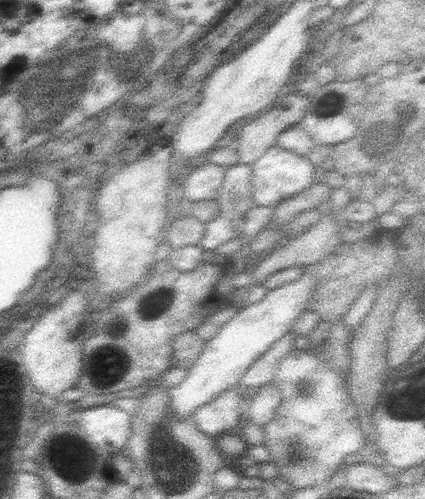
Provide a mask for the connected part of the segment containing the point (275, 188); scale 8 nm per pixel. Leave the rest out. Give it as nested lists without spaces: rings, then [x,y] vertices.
[[[273,145],[257,163],[253,173],[253,197],[257,205],[277,205],[285,199],[291,199],[293,195],[301,193],[303,189],[311,187],[315,175],[315,165],[309,161],[309,157],[301,157],[293,151],[287,151],[279,145]]]

